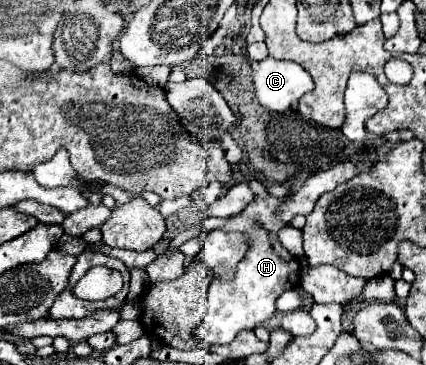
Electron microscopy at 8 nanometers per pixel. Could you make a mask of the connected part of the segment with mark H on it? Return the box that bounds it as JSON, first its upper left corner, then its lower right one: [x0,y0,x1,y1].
[197,193,299,345]

